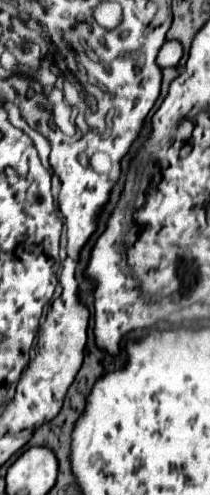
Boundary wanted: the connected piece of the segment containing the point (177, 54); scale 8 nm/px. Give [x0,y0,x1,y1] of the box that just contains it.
[157,41,183,69]

